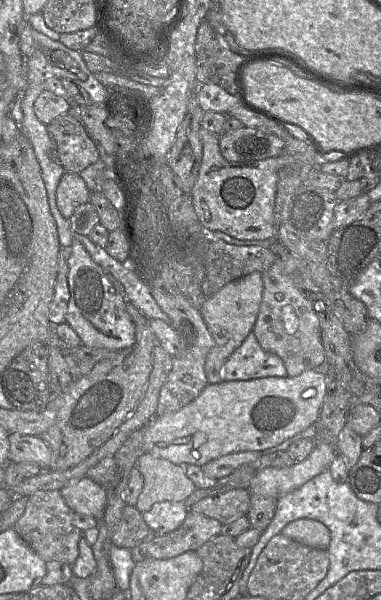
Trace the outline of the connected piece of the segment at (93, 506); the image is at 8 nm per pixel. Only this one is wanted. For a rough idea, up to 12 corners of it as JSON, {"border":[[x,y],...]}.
{"border":[[84,477],[60,493],[74,513],[101,522],[106,487]]}

